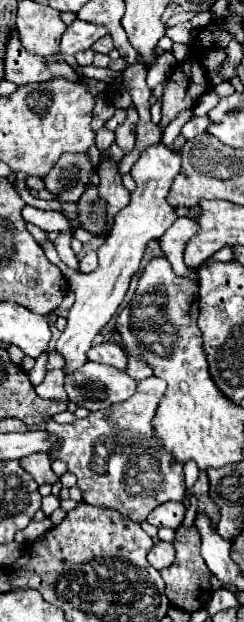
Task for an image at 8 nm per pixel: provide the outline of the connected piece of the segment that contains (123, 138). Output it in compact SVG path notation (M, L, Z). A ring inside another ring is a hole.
M129 107L129 115L127 115L127 121L115 131L115 143L123 149L123 153L125 155L129 155L131 151L133 151L133 147L135 147L135 137L133 137L133 133L131 133L131 129L135 127L135 123L137 123L137 119L139 119L139 115L137 115L137 111L133 109L133 107Z

